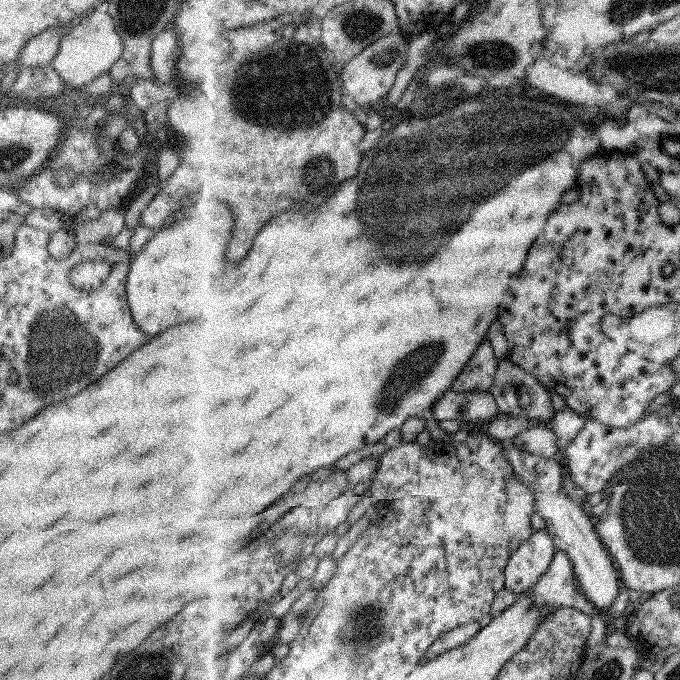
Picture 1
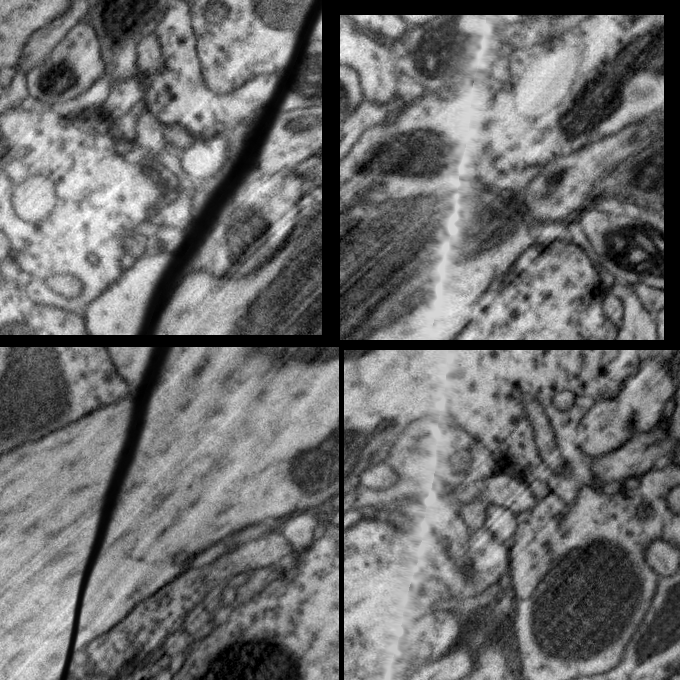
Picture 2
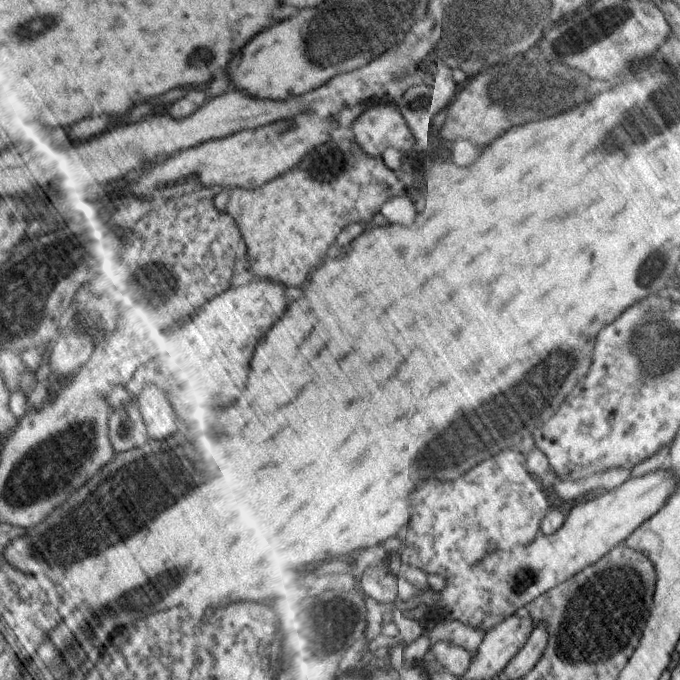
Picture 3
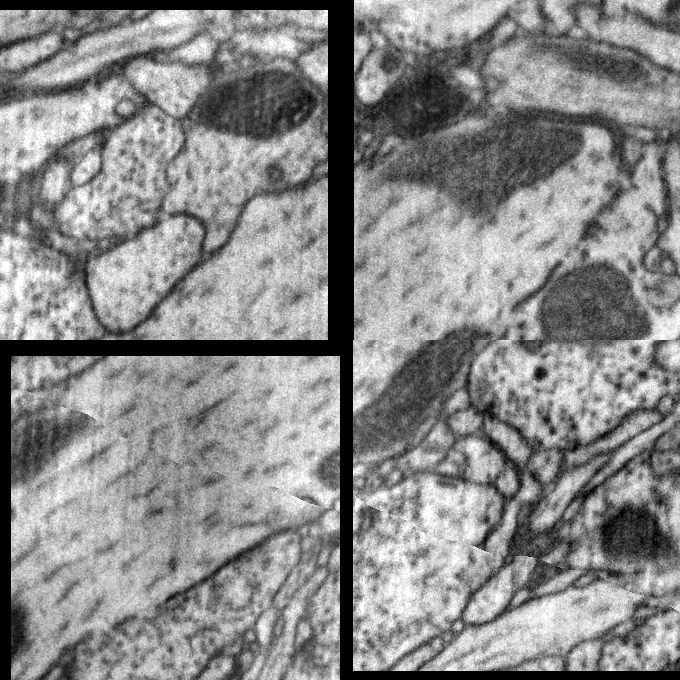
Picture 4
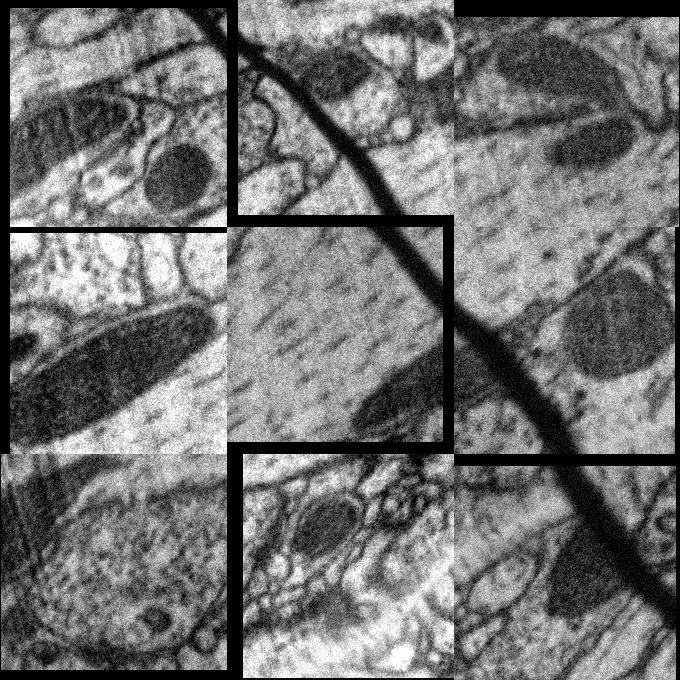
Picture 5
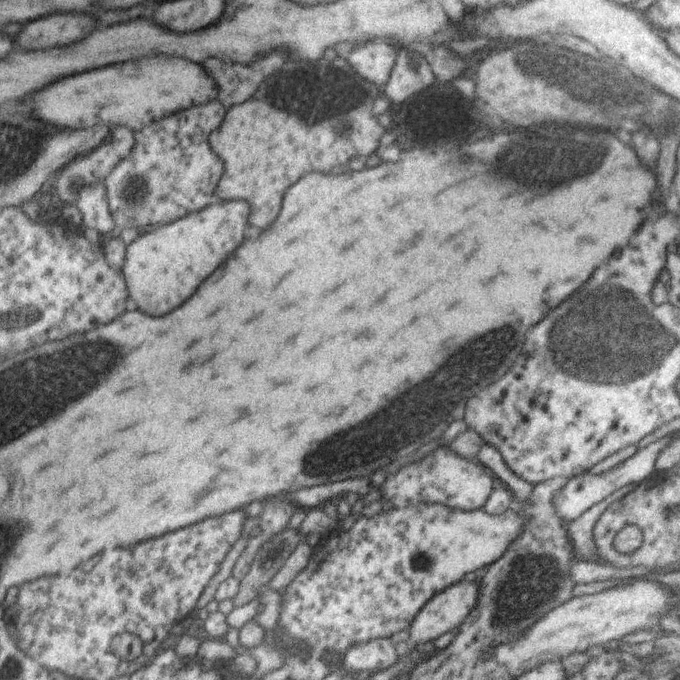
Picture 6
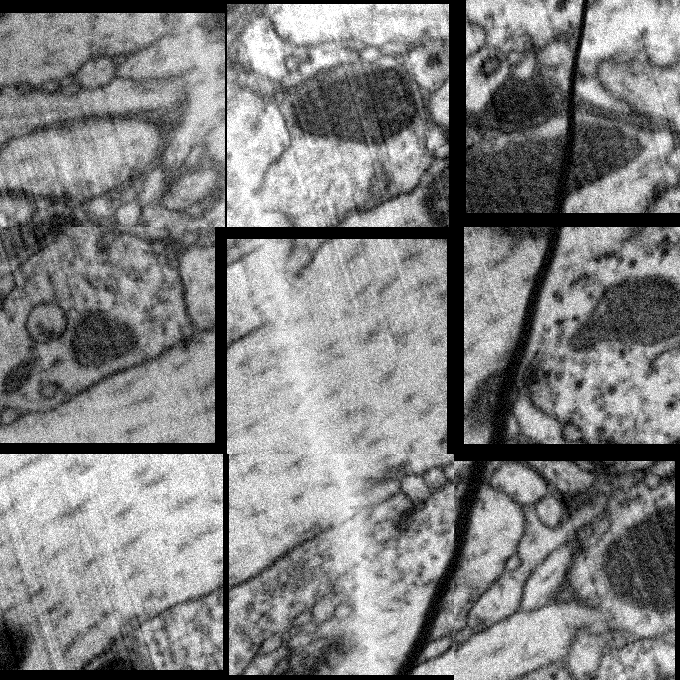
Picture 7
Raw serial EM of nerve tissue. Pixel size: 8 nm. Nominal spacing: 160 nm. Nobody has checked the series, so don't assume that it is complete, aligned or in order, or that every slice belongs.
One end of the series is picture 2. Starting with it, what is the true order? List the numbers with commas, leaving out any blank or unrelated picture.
2, 1, 7, 4, 6, 5, 3

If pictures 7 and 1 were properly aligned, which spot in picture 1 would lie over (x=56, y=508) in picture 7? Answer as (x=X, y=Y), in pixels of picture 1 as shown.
(x=25, y=521)

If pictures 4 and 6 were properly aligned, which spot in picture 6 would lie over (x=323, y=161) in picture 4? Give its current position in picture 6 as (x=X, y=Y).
(x=365, y=159)

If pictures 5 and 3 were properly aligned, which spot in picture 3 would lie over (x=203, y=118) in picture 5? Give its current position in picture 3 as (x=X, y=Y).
(x=172, y=226)

